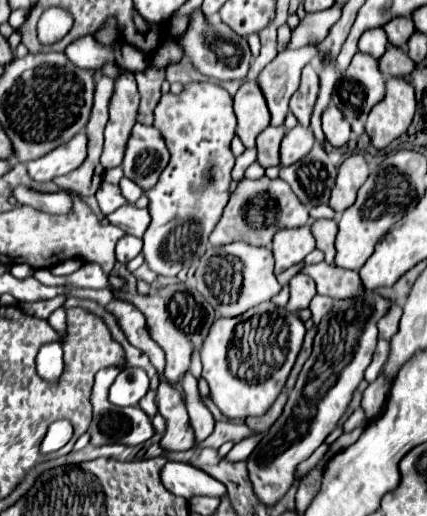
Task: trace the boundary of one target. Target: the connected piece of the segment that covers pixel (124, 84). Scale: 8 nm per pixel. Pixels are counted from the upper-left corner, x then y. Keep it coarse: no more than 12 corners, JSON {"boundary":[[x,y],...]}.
{"boundary":[[134,74],[116,80],[100,158],[104,170],[122,164],[136,124]]}

